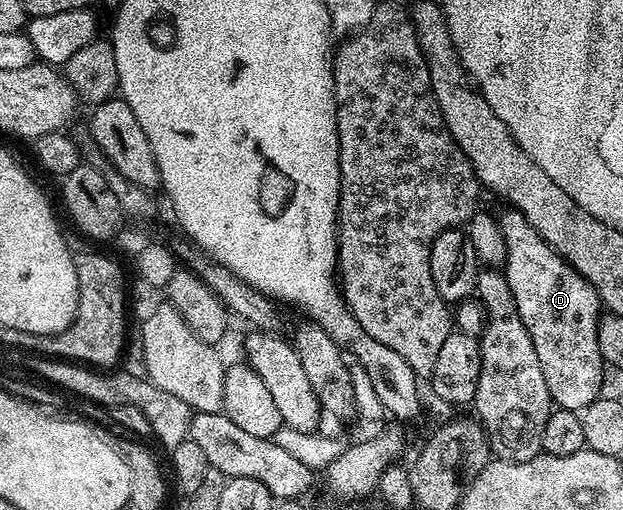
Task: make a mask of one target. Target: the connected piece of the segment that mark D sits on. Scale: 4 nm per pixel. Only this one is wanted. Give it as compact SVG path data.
M510 209L509 214L500 215L501 231L507 240L507 260L503 273L515 296L519 316L535 344L535 354L539 356L539 366L543 368L543 380L547 380L547 392L553 398L554 407L563 410L586 410L595 399L602 397L601 381L605 378L607 363L599 352L597 323L603 317L603 307L595 288L571 264L567 264L554 250L527 224L519 211Z

